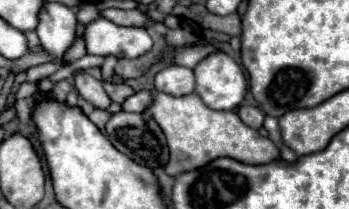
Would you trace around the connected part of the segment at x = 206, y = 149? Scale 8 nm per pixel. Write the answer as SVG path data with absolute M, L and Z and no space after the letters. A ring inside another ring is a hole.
M157 92L149 110L155 122L161 126L161 130L167 136L171 160L165 166L165 172L169 176L177 176L181 172L201 168L203 164L209 164L211 160L221 156L233 158L243 164L269 164L281 158L279 148L269 138L263 138L257 130L243 124L233 110L229 112L211 110L201 102L197 94L175 98L175 96Z

